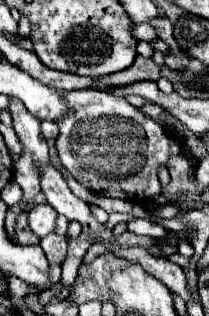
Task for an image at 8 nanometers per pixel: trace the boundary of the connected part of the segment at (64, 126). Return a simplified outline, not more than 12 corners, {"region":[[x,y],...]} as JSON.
{"region":[[66,93],[56,149],[104,197],[158,197],[172,141],[126,99]]}

